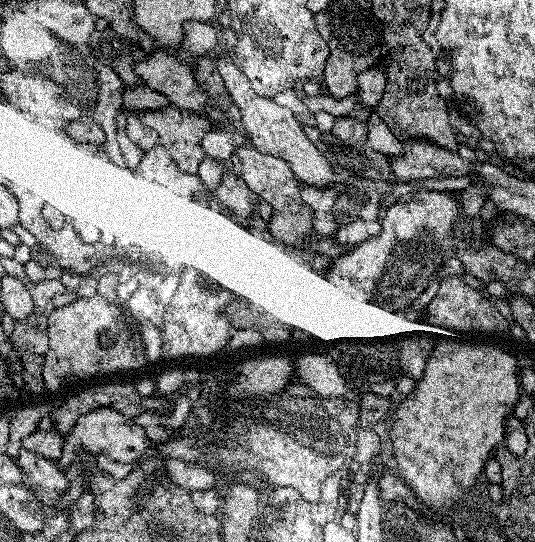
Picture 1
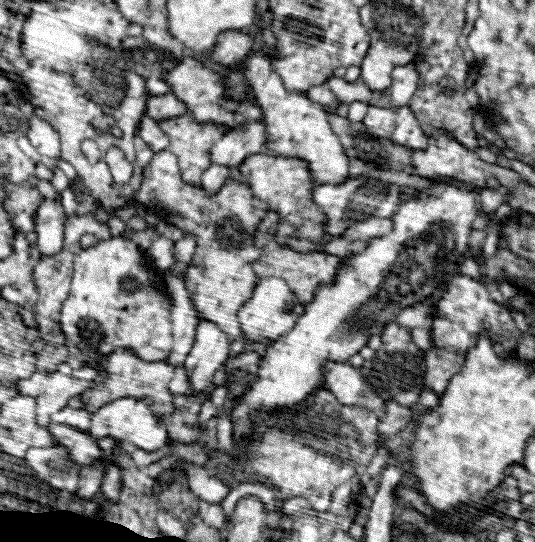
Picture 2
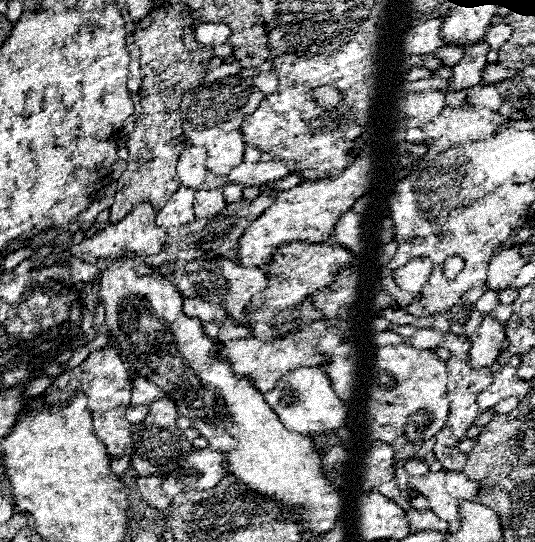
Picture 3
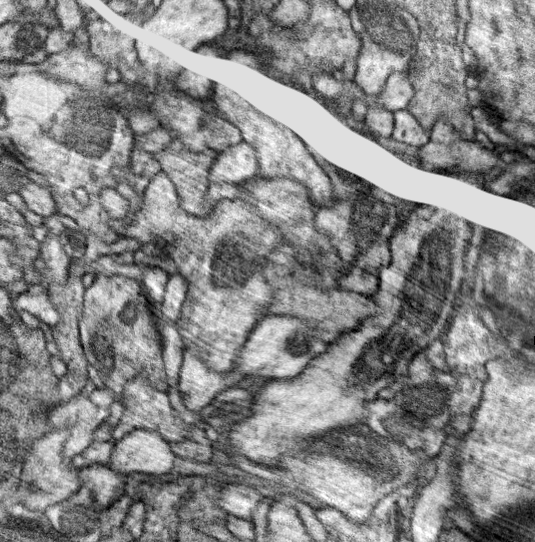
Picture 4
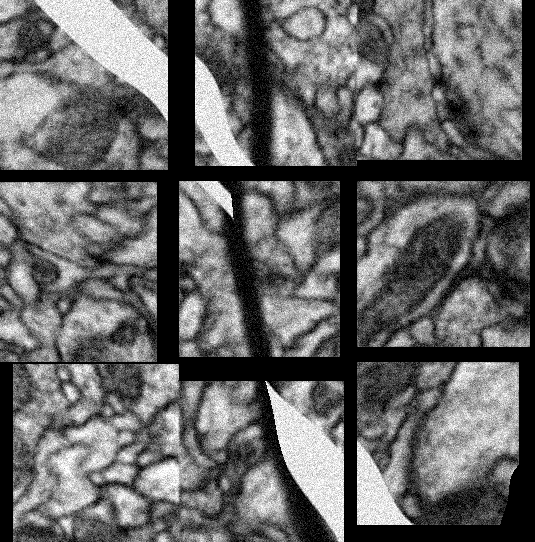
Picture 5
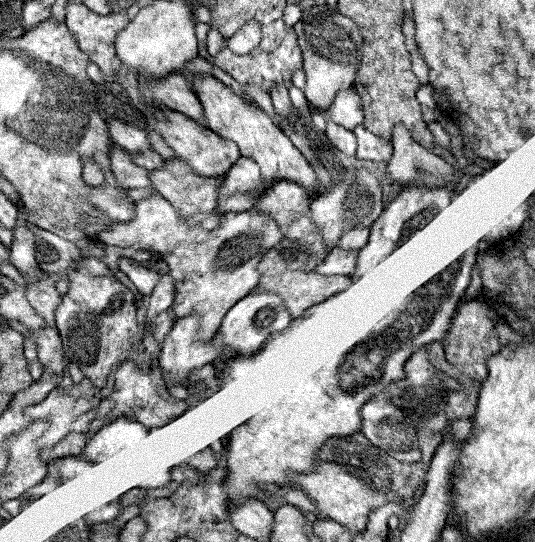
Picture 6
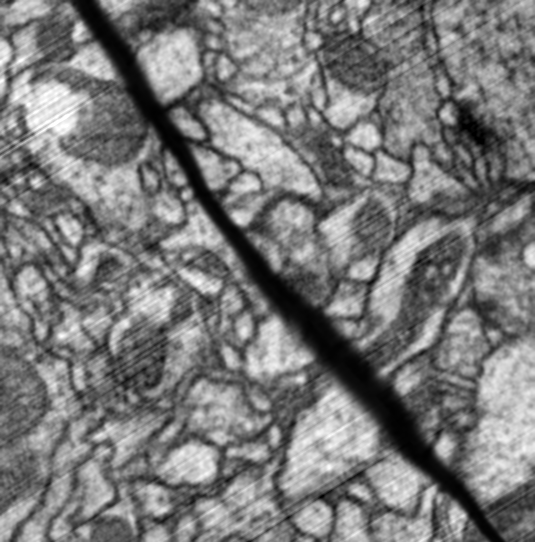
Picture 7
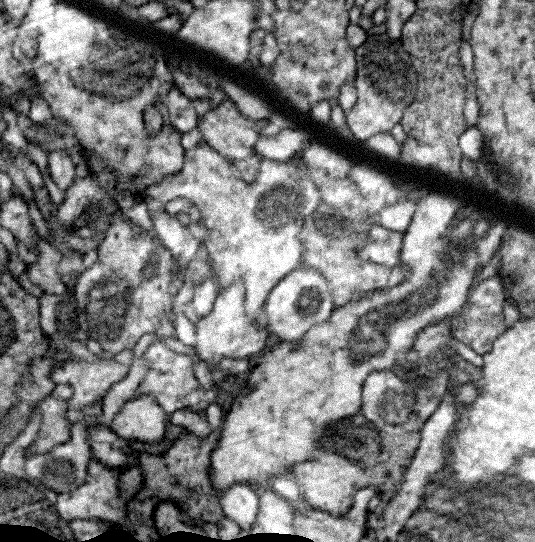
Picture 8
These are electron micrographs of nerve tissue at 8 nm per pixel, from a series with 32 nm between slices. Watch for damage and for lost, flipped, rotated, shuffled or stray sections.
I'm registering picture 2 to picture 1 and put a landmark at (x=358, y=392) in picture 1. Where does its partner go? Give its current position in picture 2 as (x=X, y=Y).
(x=375, y=400)

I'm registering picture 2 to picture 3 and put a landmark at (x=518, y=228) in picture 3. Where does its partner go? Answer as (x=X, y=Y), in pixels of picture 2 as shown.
(x=35, y=105)

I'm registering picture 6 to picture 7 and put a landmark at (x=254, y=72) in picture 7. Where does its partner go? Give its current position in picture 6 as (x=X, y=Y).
(x=240, y=47)

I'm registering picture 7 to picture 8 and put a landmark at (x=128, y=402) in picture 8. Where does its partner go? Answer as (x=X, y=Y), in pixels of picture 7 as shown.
(x=174, y=448)

